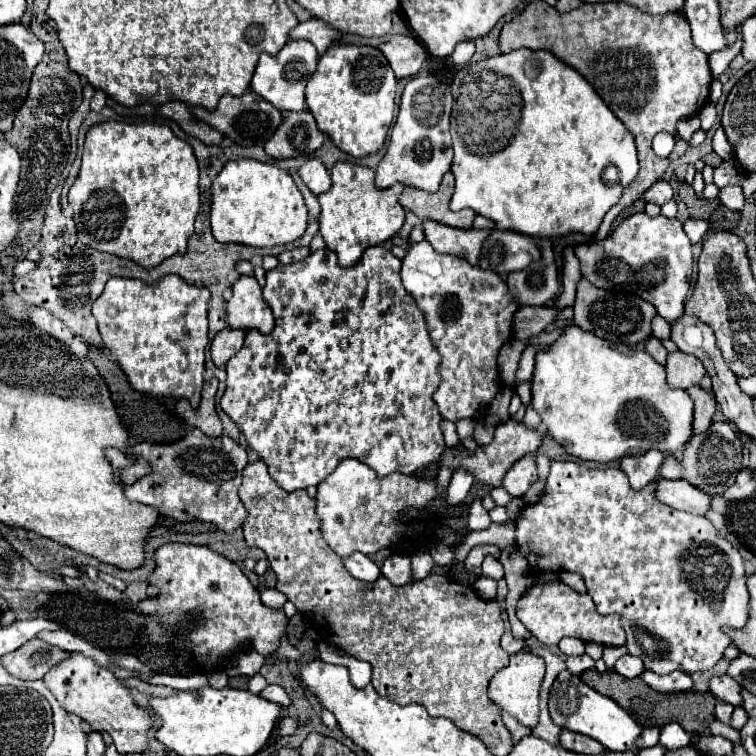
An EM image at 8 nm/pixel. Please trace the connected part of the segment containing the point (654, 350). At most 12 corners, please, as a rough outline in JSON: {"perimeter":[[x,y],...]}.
{"perimeter":[[656,336],[646,340],[646,352],[658,362],[666,364],[668,350]]}

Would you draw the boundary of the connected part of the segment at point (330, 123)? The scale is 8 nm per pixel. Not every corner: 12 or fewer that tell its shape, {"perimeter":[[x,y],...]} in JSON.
{"perimeter":[[332,44],[306,86],[354,158],[384,146],[396,78],[378,48]]}

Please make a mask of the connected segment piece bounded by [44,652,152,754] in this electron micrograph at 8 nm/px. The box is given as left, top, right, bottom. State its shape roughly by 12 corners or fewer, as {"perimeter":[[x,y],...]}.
{"perimeter":[[82,652],[44,682],[118,752],[146,750],[152,718]]}

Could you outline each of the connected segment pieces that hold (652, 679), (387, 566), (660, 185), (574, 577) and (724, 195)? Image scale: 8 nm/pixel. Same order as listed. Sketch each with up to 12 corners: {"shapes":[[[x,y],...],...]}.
{"shapes":[[[644,670],[640,678],[658,692],[692,688],[686,672],[658,676]],[[392,554],[382,564],[382,574],[394,586],[414,582],[412,562]],[[656,182],[644,196],[646,202],[664,204],[674,198],[674,188]],[[560,574],[560,580],[578,594],[586,594],[582,578],[578,574]],[[740,186],[722,188],[718,200],[730,210],[742,210],[744,194]]]}

